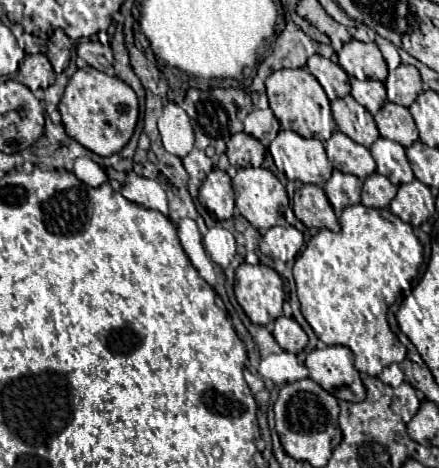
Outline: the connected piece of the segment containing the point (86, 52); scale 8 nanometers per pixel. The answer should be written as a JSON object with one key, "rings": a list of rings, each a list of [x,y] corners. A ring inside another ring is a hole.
{"rings":[[[88,40],[77,45],[77,55],[85,59],[91,67],[108,75],[115,75],[113,69],[114,55],[110,45],[102,45],[99,41]]]}

